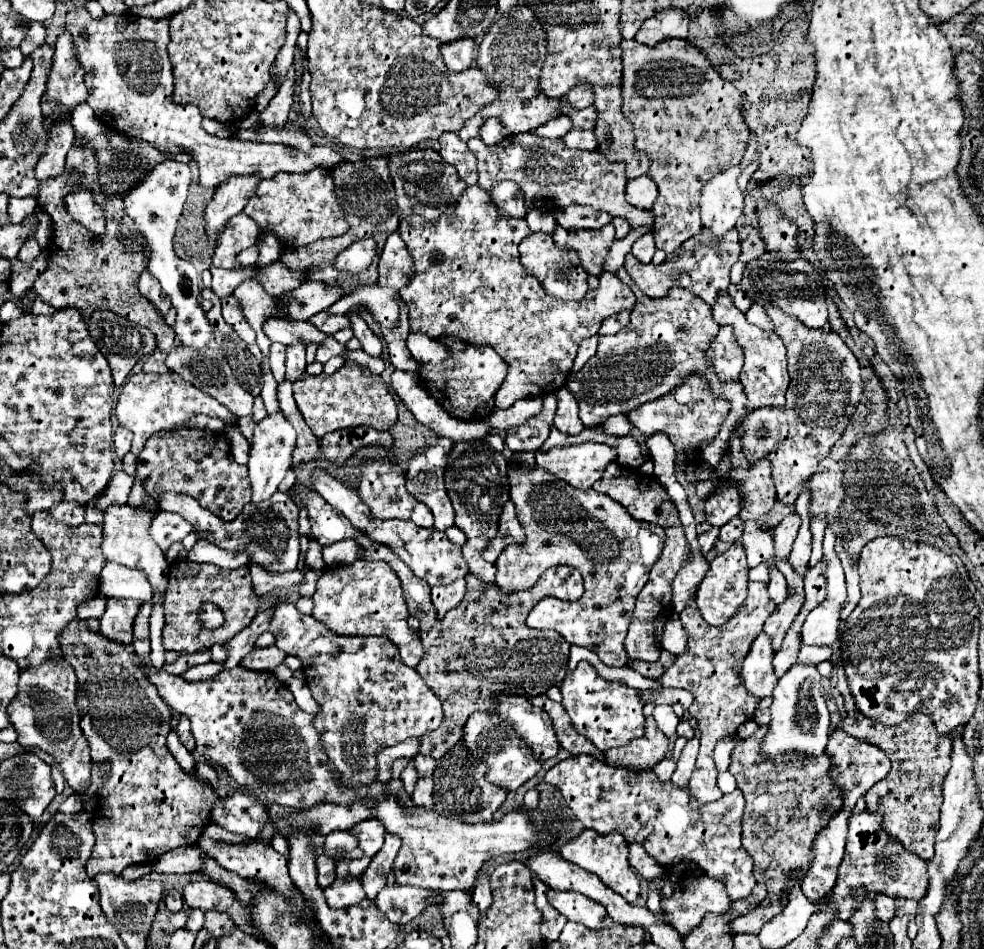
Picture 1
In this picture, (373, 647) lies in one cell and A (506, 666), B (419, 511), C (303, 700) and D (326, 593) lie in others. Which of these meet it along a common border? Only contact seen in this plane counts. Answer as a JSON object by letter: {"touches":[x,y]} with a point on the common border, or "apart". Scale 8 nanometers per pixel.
{"A":{"touches":[436,697]},"B":"apart","C":{"touches":[312,696]},"D":{"touches":[365,636]}}

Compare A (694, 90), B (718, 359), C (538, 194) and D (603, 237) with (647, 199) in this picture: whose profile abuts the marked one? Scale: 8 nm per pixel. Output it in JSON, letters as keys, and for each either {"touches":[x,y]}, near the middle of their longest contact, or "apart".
{"A":{"touches":[657,188]},"B":"apart","C":{"touches":[629,203]},"D":"apart"}

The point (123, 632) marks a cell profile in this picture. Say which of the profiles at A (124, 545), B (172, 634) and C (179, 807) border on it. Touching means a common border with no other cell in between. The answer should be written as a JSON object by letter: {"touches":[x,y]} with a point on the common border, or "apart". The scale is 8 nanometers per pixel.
{"A":"apart","B":"apart","C":{"touches":[111,640]}}

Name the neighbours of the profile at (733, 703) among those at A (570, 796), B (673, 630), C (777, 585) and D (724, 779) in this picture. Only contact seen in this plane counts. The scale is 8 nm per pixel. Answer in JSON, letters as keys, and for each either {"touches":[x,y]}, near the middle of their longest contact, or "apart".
{"A":{"touches":[704,804]},"B":{"touches":[687,636]},"C":{"touches":[770,596]},"D":{"touches":[717,785]}}

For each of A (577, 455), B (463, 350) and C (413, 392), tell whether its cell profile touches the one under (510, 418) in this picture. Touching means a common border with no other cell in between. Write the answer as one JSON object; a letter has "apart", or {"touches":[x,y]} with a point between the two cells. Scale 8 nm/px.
{"A":"apart","B":{"touches":[490,414]},"C":{"touches":[491,425]}}

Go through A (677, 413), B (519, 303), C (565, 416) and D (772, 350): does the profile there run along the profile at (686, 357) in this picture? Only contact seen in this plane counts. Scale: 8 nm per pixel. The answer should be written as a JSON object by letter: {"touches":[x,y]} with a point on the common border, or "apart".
{"A":{"touches":[709,388]},"B":{"touches":[630,287]},"C":{"touches":[577,404]},"D":{"touches":[744,393]}}

